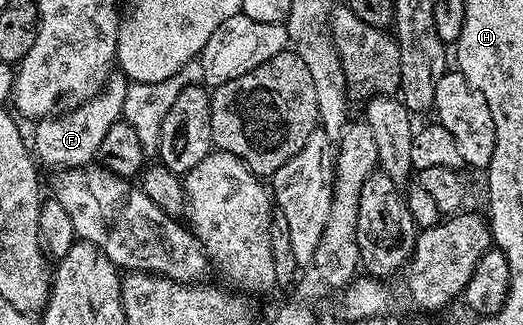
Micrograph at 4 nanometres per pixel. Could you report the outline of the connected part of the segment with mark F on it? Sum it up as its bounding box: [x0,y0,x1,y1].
[31,76,126,171]

